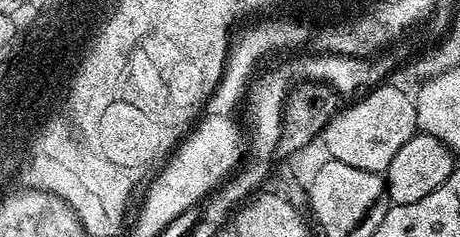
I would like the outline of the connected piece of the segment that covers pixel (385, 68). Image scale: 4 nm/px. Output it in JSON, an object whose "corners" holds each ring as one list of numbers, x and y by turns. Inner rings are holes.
{"corners":[[397,42,378,52,373,58,302,54,297,57,299,60,286,61,279,68,270,68,264,74,262,72,253,81,244,103,247,109,250,107,248,159,210,193,213,205,208,207,209,219,225,221,265,185,262,183,267,182,270,173,266,171,266,156,270,156,270,148,274,148,274,140,278,140,278,124,274,124,274,120,278,120,279,117,278,106,287,99,287,88,291,81,290,72,298,72,298,76,322,76,319,85,332,90,334,85,338,84,334,89,335,93,350,96,346,98,354,98,369,89,379,87,392,73,407,63,411,56,412,51,410,52,406,42]]}

